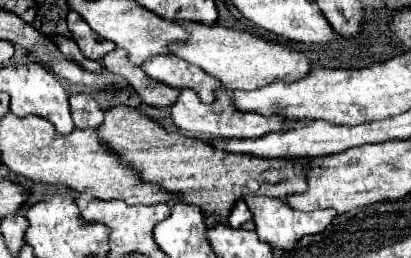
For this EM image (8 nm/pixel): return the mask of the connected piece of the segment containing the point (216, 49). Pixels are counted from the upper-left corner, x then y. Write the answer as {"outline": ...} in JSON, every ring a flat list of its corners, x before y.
{"outline":[[196,21,176,23,188,31,188,39,170,45,170,53,218,77,230,89,256,89,274,81,296,81,310,73,310,61,302,53,246,31,226,29,222,25,198,25]]}

